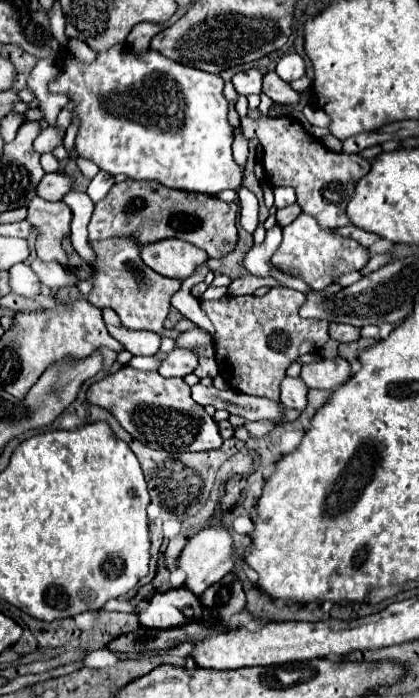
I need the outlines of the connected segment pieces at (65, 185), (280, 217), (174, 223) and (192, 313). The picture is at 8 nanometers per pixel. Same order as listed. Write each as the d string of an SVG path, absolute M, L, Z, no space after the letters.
M47 173L39 187L37 187L37 195L47 199L47 201L61 201L73 187L73 179L65 173Z
M293 203L293 205L289 205L289 207L283 207L283 209L277 209L277 221L279 221L279 225L281 227L285 227L285 225L289 225L289 223L293 223L297 217L301 215L301 207L297 205L297 203Z
M123 181L115 183L105 199L95 203L89 221L89 241L109 237L131 237L137 245L155 243L161 239L183 239L207 251L209 257L221 259L231 253L239 241L237 233L239 205L225 203L213 195L175 191L157 181Z
M201 265L191 277L187 277L185 281L181 281L181 289L173 295L173 307L175 307L183 317L187 317L187 319L193 321L195 325L203 327L205 331L209 331L213 337L215 331L213 325L211 325L211 321L207 319L205 311L199 307L199 301L191 295L191 287L193 287L195 283L203 281L207 271L209 271L209 267L207 267L207 265Z

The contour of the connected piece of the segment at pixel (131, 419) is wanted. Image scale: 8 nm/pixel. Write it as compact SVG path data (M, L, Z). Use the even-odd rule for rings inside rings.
M129 365L121 367L117 373L103 377L101 381L93 383L87 391L87 401L91 405L103 407L113 417L117 417L119 425L131 433L137 441L143 445L149 445L151 449L165 449L171 453L181 453L181 451L211 451L219 449L223 443L223 437L219 435L217 423L205 413L205 409L191 399L191 387L183 379L165 379L157 371L139 371Z

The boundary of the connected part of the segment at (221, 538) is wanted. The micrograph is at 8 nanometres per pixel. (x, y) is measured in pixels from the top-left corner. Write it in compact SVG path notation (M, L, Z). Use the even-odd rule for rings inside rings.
M215 525L215 527L207 527L207 529L199 531L197 535L193 535L189 539L189 543L183 547L183 551L179 555L179 569L183 569L187 573L185 587L189 587L189 591L199 597L207 587L217 583L219 579L223 579L233 569L231 557L233 557L233 543L231 543L231 535L227 533L227 529L223 525Z

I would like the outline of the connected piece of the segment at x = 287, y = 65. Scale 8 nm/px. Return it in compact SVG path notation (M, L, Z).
M289 53L277 63L275 71L287 83L301 79L301 77L305 77L305 59L299 53Z

